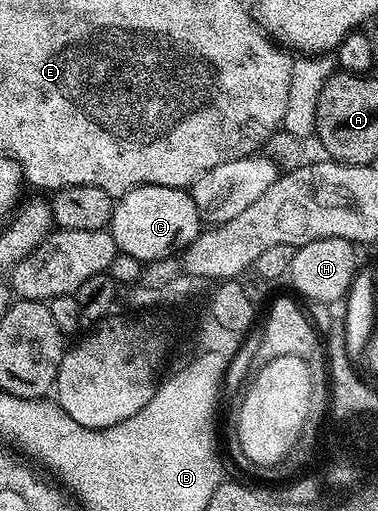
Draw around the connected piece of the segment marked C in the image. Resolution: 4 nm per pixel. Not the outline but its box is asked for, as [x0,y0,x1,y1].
[108,184,202,262]

